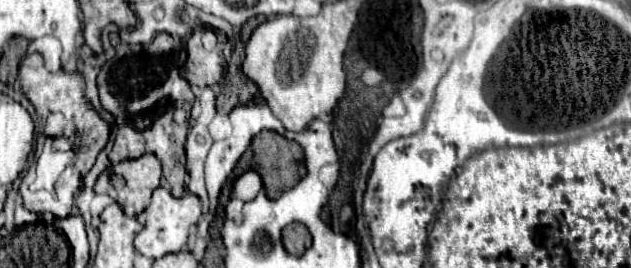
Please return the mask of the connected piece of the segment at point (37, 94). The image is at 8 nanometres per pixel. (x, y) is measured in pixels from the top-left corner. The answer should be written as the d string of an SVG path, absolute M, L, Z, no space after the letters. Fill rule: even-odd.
M32 53L32 55L28 55L20 63L20 81L22 81L24 95L32 101L32 105L36 107L36 113L40 115L42 121L52 112L61 112L67 119L68 126L66 126L65 133L54 138L52 148L76 149L76 127L72 123L72 117L76 117L76 111L88 111L88 109L92 109L88 105L86 97L84 97L84 79L82 79L82 75L80 73L68 73L68 71L48 73L40 53Z

